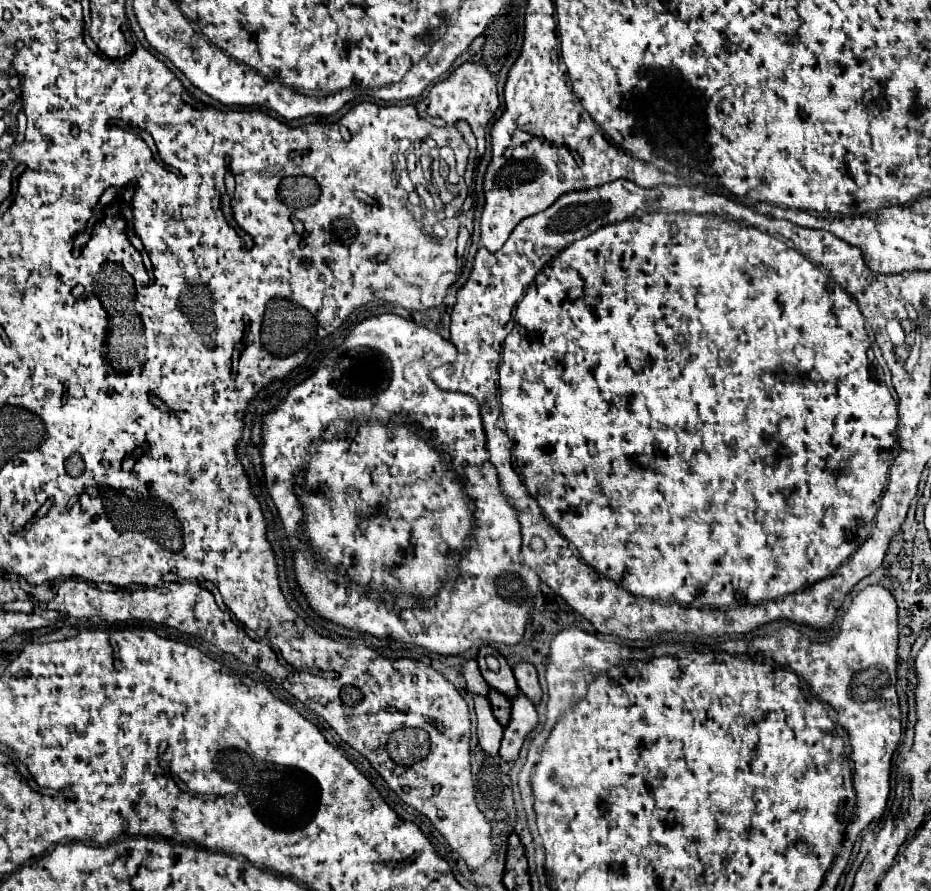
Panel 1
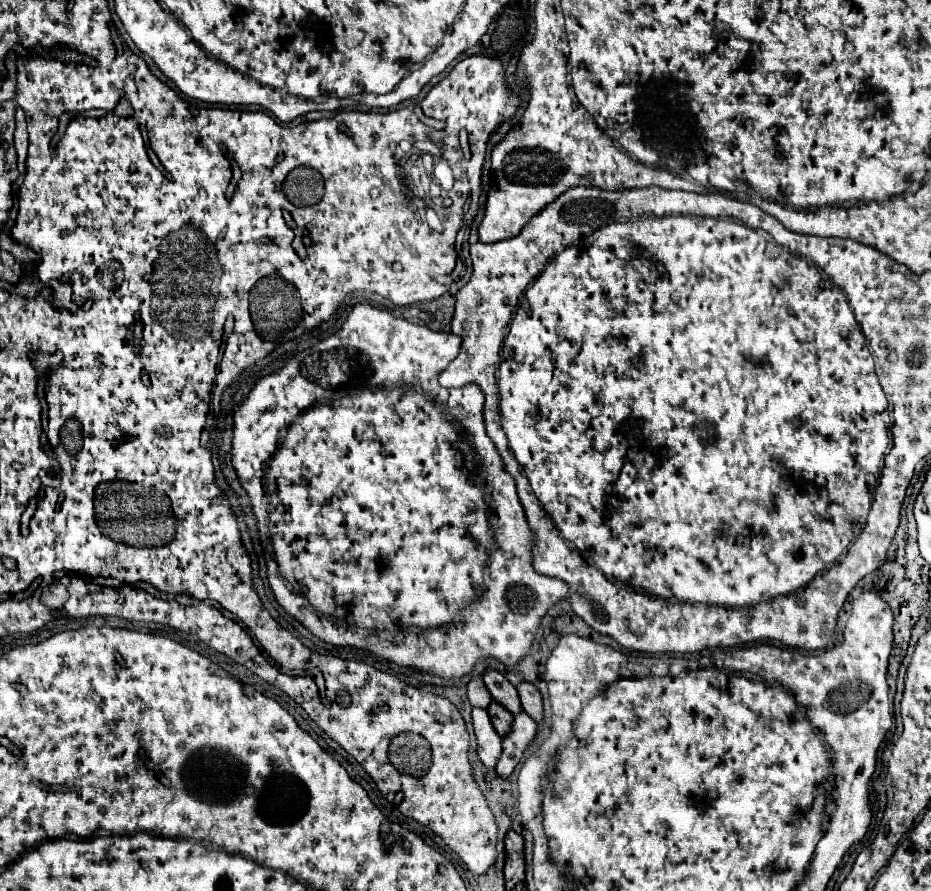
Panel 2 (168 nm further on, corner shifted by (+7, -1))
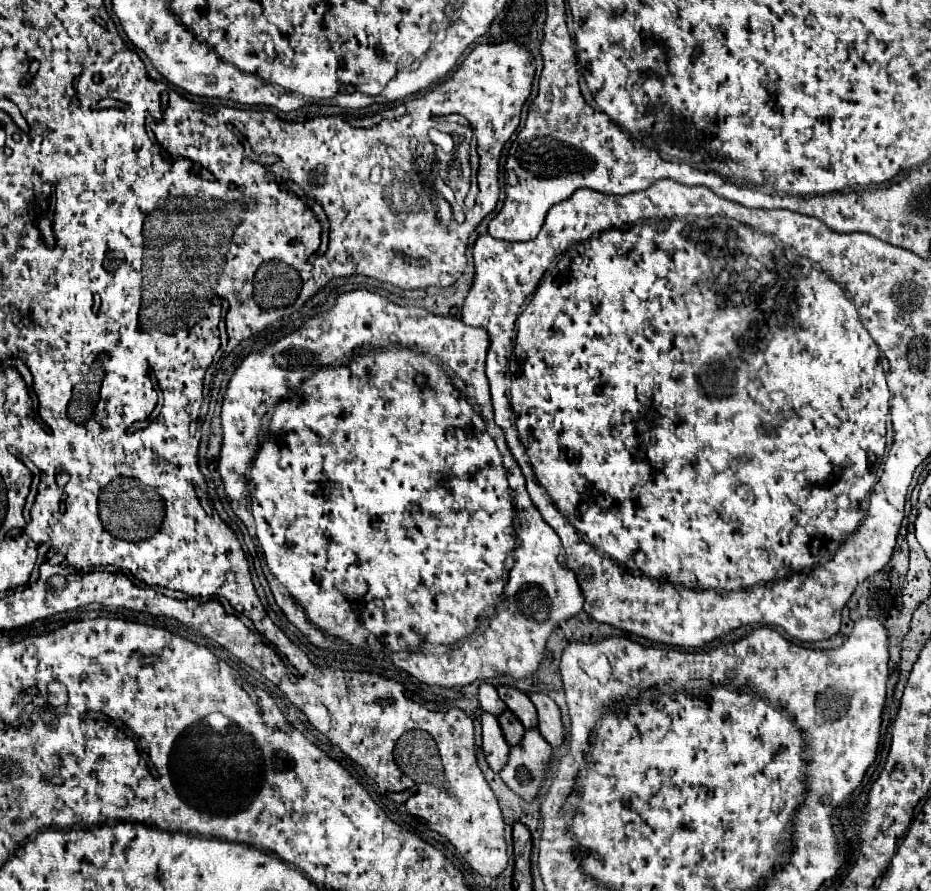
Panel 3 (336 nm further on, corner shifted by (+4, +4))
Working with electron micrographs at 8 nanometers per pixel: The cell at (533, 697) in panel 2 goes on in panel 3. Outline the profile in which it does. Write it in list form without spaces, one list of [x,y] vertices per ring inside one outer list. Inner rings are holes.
[[[530,693],[530,701],[534,703],[538,711],[538,729],[542,737],[552,745],[562,745],[564,741],[564,729],[560,721],[560,709],[558,705],[546,695],[546,693]]]

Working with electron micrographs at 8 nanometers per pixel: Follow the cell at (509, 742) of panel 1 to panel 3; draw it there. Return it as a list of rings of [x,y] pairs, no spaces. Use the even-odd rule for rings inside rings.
[[[536,727],[526,729],[522,741],[510,749],[508,763],[500,771],[502,781],[526,801],[532,801],[542,785],[552,747],[542,739]]]

